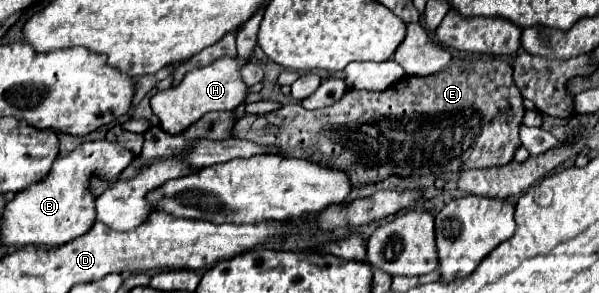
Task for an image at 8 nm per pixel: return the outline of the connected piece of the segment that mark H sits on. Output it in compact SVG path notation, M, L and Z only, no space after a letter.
M220 57L208 67L188 71L176 87L158 91L152 97L150 105L154 115L160 119L160 129L170 135L178 135L210 111L232 111L230 107L238 107L240 103L244 103L246 85L240 75L240 69L244 63L246 61L242 57Z

